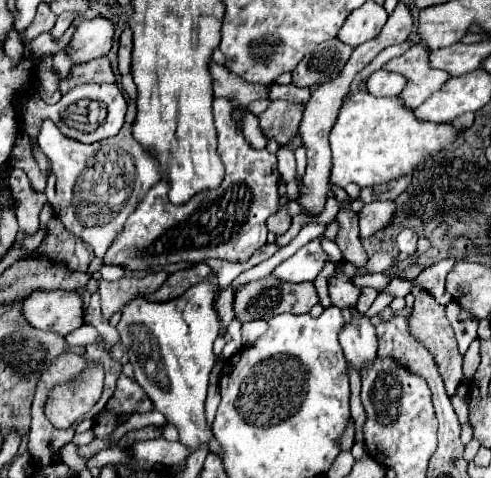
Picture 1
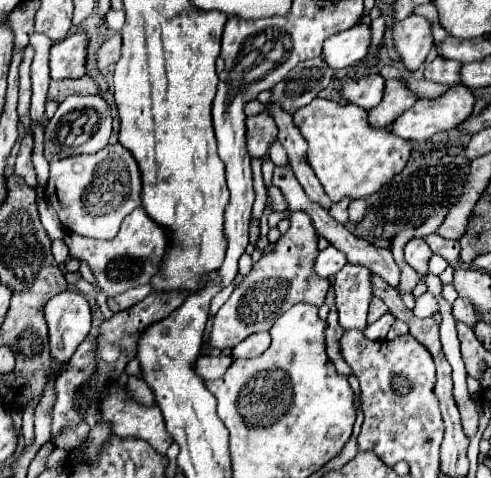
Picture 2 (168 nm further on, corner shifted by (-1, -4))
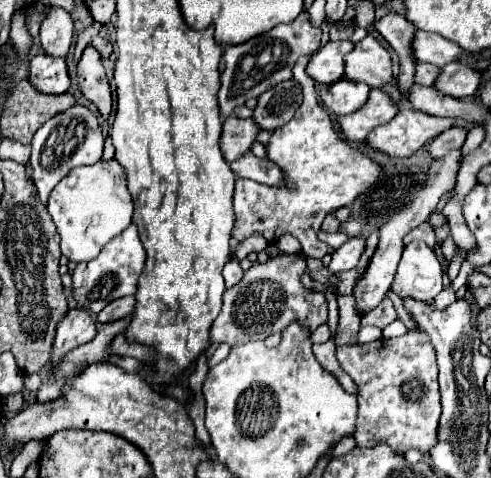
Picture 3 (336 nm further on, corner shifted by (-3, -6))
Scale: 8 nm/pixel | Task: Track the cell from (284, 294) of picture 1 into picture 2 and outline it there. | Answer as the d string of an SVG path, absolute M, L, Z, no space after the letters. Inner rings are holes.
M303 211L291 213L291 227L277 241L275 251L265 253L261 261L253 265L251 273L243 279L239 287L235 287L231 297L217 311L211 331L211 345L217 349L225 349L225 347L233 349L235 343L243 341L245 337L259 331L269 331L273 321L297 303L309 303L321 307L327 293L327 279L317 277L315 271L311 269L315 261L315 253L319 253L317 241L319 241L319 233L315 231L309 213ZM269 279L281 279L281 281L269 281Z

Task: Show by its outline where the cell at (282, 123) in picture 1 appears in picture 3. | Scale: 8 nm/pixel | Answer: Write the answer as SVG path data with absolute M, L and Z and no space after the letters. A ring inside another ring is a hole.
M235 115L225 119L221 139L219 139L223 159L227 163L231 163L231 161L239 159L245 151L249 151L251 143L257 137L257 131L259 131L259 127L257 127L257 123L253 123L253 119L237 119Z

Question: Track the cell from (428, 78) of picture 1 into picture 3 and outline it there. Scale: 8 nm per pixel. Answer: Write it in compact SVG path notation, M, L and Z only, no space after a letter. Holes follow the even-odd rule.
M371 89L369 99L361 109L349 115L337 115L335 123L349 143L363 145L365 135L371 129L389 123L395 115L397 115L397 105L389 99L389 95L383 93L381 89Z

